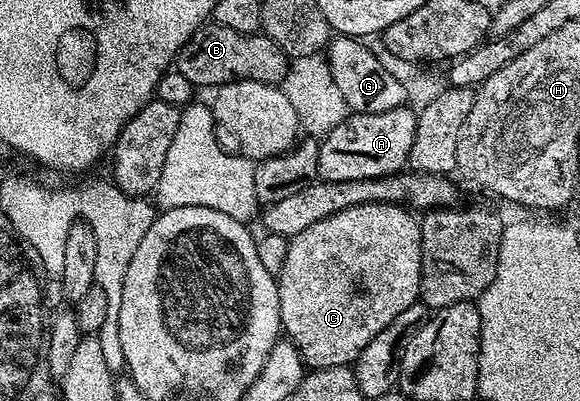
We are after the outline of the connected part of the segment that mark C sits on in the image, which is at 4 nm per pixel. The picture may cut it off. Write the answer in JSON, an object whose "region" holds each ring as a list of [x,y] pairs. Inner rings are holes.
{"region":[[[372,201],[355,207],[347,207],[327,219],[319,219],[319,223],[311,223],[307,231],[299,231],[299,235],[288,238],[287,260],[283,262],[277,277],[281,328],[287,334],[288,340],[292,341],[301,352],[301,357],[310,370],[326,369],[336,365],[352,366],[357,356],[363,351],[363,347],[367,347],[367,343],[371,343],[371,339],[375,339],[375,335],[379,335],[383,327],[390,325],[395,315],[407,311],[407,307],[418,304],[421,295],[421,222],[412,215],[414,216],[404,204]]]}

